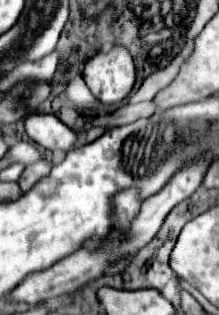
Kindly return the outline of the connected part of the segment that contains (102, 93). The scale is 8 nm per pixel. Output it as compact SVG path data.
M114 45L108 53L92 55L82 75L100 103L120 103L134 87L134 61L126 47Z

